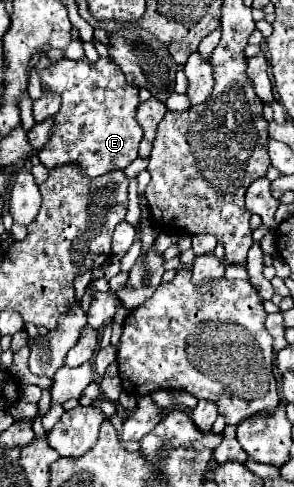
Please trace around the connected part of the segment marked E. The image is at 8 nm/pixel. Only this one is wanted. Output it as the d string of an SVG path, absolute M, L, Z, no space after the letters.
M40 55L36 71L42 79L42 87L62 97L62 107L54 115L56 125L50 141L38 155L40 163L48 169L78 163L88 177L98 177L112 169L126 169L138 157L138 143L142 141L142 129L134 119L140 103L138 87L124 79L124 73L112 59L100 57L96 63L88 59L60 59L50 63L46 55Z

